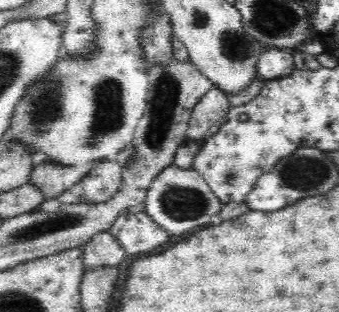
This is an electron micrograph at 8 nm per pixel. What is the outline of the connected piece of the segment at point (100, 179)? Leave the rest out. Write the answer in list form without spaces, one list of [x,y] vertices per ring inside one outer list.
[[[107,160],[98,164],[89,174],[86,174],[77,184],[69,186],[57,198],[47,198],[27,213],[55,214],[65,205],[99,204],[113,198],[123,182],[124,167],[116,160]]]

